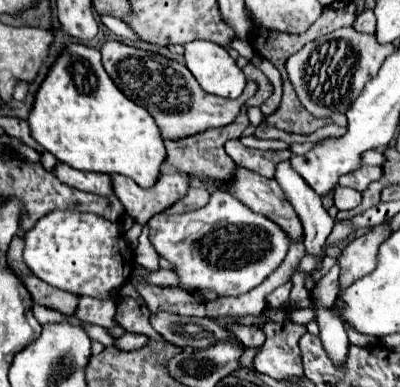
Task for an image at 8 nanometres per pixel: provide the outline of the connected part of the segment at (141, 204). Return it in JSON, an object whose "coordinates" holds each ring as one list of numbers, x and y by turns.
{"coordinates":[[160,174,158,182,152,188,140,188,126,176,112,176,114,194,122,202,126,214,130,214,138,224,146,224,152,216,164,212,168,206,182,200,190,188,188,178,174,174]]}

